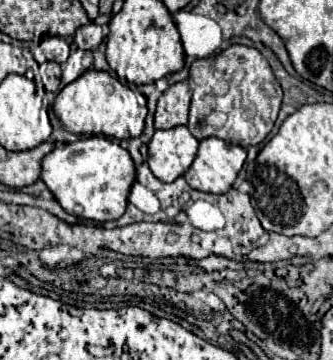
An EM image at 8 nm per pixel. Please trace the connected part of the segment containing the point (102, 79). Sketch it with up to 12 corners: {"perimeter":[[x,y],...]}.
{"perimeter":[[87,70],[53,102],[73,134],[137,138],[147,104]]}

